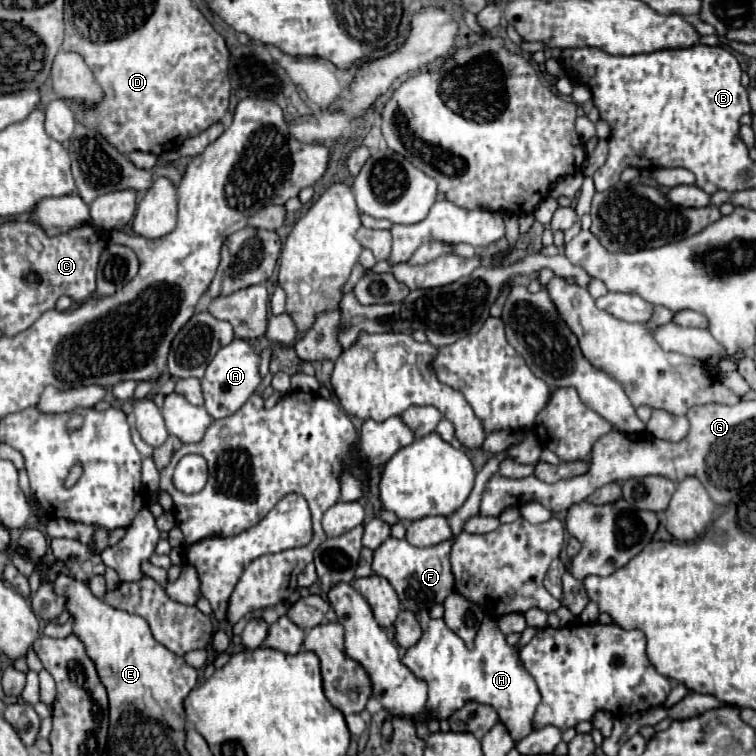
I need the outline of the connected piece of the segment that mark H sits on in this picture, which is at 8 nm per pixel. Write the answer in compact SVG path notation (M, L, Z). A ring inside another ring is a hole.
M419 612L419 622L423 626L423 636L421 636L419 644L415 644L415 648L409 648L407 654L401 658L401 662L419 680L427 682L427 686L429 686L429 698L425 702L425 711L417 714L417 716L413 716L413 722L419 726L428 715L432 719L447 719L457 708L463 708L463 704L479 702L479 704L489 704L489 706L493 706L499 712L501 722L505 724L505 728L509 730L511 738L515 742L519 742L525 736L529 736L531 730L533 730L531 728L531 720L533 720L533 714L537 710L537 704L539 704L541 696L539 696L539 690L535 686L535 680L531 680L529 672L523 670L515 646L509 646L505 642L505 634L499 632L497 622L493 618L485 618L483 628L479 630L479 636L475 636L475 642L473 642L471 648L465 646L465 642L459 636L455 636L455 632L451 632L445 626L443 620L431 620L429 612Z

